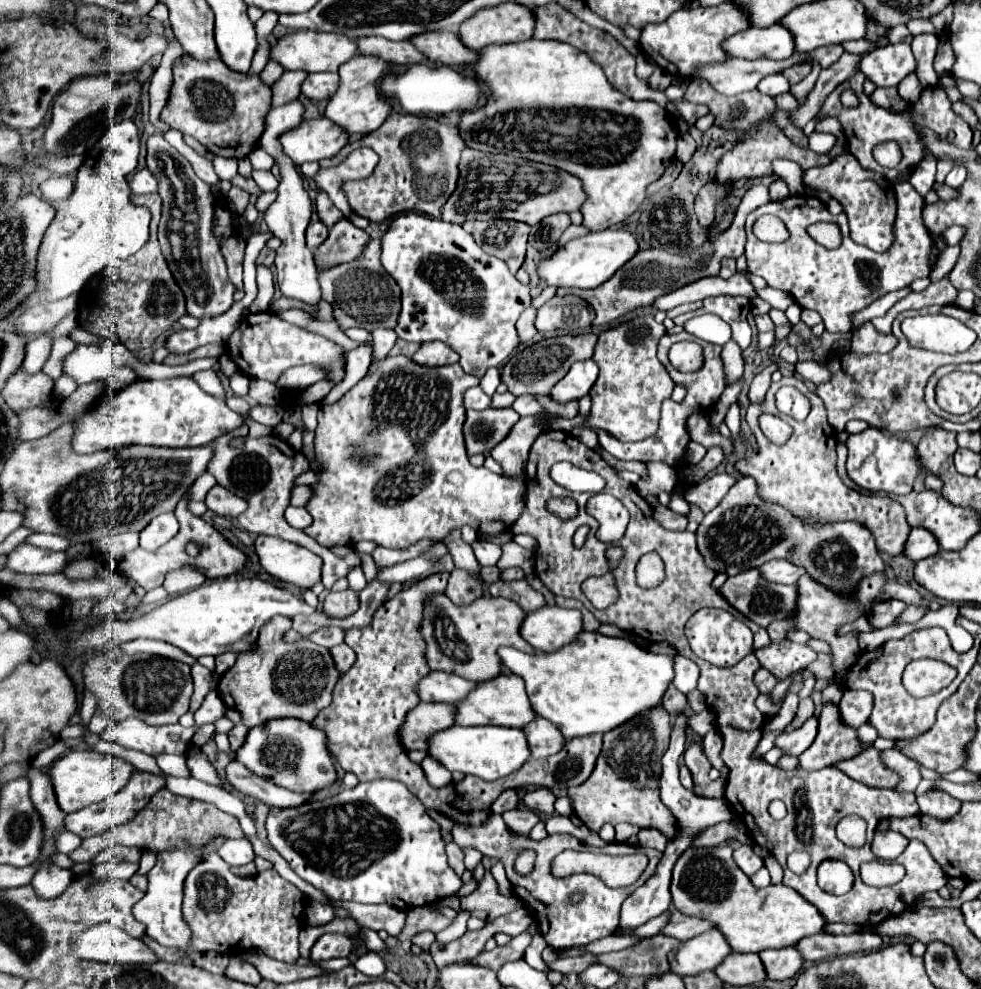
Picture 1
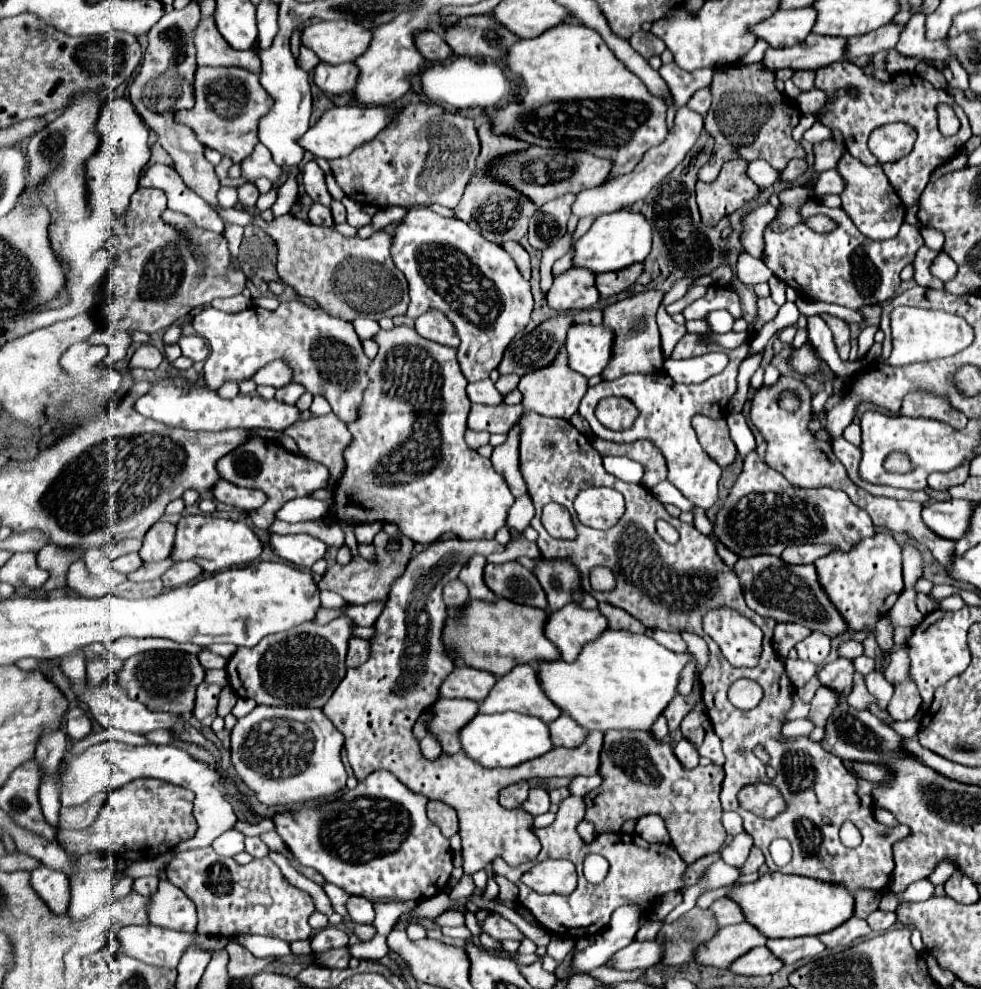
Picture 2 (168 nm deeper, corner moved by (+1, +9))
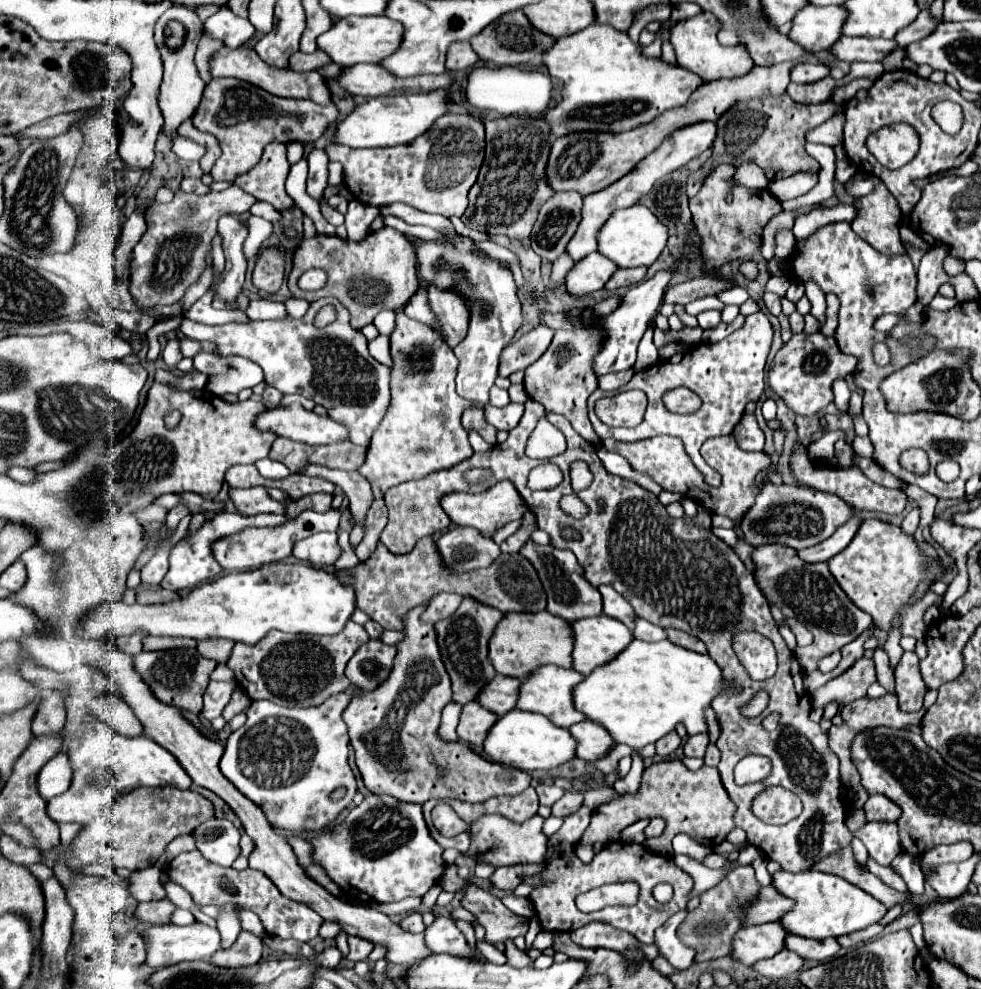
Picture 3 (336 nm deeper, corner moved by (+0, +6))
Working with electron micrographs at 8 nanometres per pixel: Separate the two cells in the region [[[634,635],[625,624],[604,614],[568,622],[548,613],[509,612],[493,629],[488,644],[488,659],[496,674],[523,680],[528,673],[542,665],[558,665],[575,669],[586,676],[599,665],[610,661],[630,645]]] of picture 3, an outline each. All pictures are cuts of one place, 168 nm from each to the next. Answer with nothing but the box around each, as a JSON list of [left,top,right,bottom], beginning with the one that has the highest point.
[[488,610,573,680],[570,614,634,676]]

